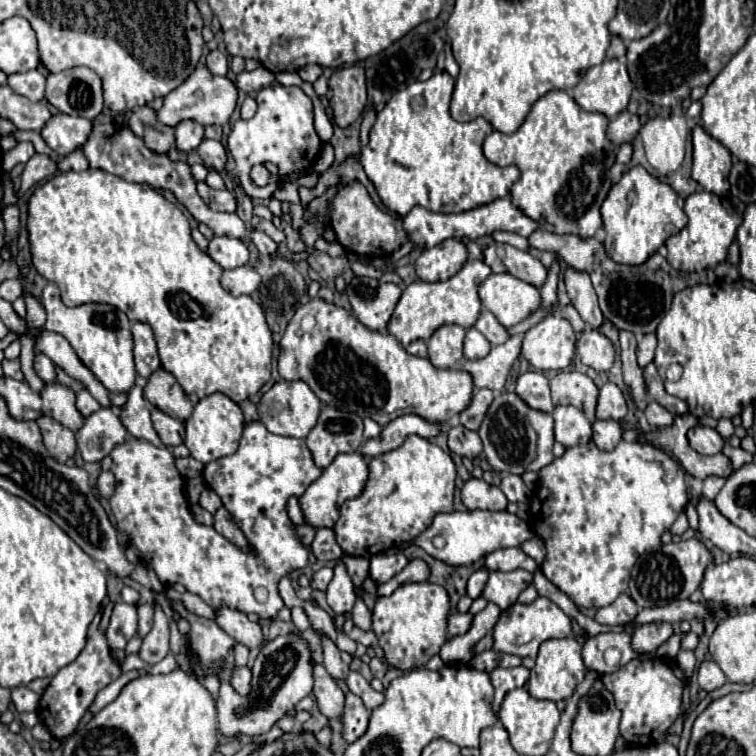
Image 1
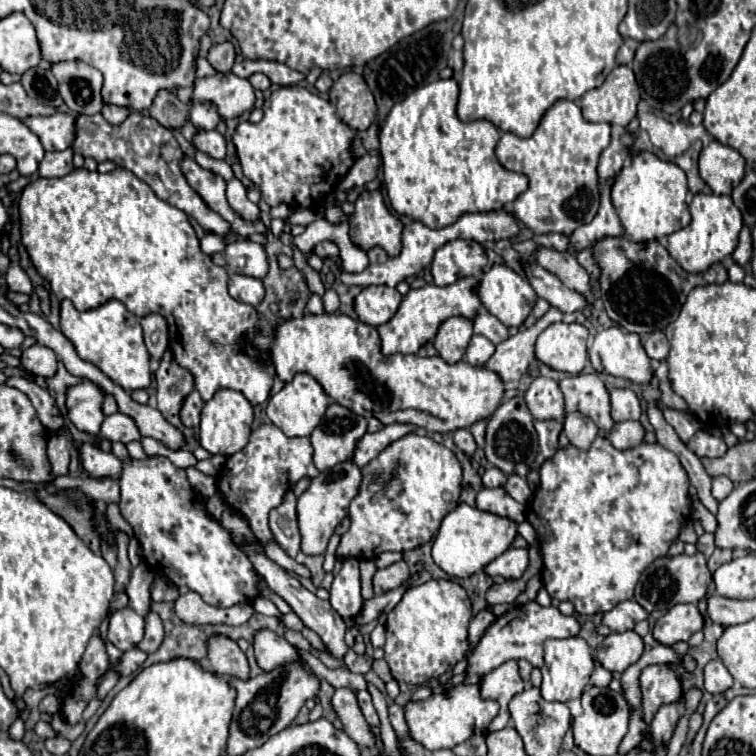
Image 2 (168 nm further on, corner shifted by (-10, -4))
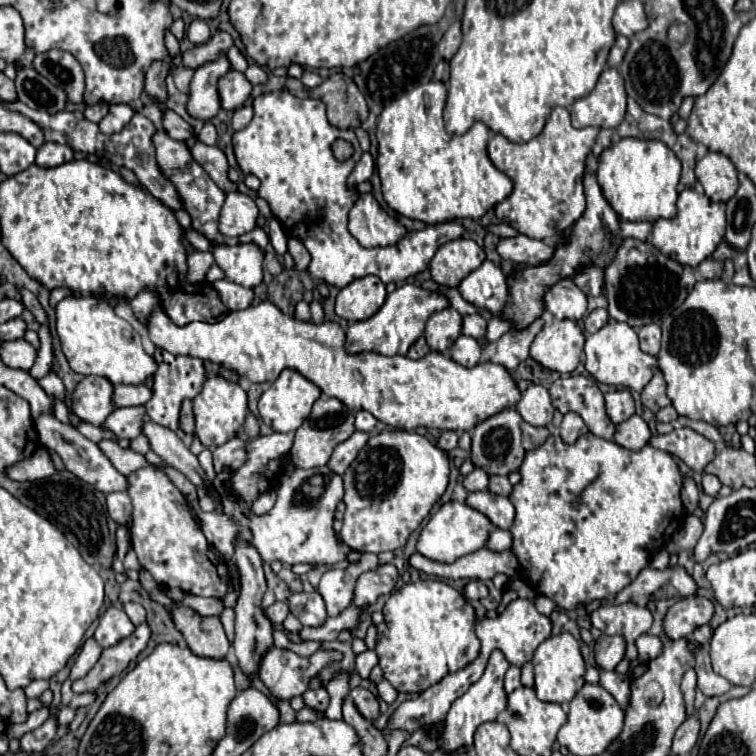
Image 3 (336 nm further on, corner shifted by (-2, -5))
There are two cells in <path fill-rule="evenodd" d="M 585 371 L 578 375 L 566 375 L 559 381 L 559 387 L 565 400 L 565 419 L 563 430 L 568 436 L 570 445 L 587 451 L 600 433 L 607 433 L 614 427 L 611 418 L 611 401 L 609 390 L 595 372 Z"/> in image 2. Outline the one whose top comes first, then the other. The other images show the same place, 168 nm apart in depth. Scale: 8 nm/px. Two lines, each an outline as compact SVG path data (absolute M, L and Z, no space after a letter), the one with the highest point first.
M587 372L566 375L558 382L565 400L565 413L581 412L598 426L600 433L607 433L615 423L611 418L609 390L595 372Z
M577 411L565 413L563 430L568 436L570 445L583 451L589 450L596 437L600 435L598 426L590 418Z

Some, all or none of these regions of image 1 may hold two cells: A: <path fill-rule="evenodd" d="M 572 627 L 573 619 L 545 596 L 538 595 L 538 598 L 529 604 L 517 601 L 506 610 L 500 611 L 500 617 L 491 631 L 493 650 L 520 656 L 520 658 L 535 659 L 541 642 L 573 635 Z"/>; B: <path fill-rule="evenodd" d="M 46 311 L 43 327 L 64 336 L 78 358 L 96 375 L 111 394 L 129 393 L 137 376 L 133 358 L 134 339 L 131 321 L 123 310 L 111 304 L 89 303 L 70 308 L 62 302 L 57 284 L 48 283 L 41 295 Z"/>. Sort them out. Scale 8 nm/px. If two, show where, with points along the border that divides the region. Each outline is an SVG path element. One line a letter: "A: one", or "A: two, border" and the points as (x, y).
A: one
B: one

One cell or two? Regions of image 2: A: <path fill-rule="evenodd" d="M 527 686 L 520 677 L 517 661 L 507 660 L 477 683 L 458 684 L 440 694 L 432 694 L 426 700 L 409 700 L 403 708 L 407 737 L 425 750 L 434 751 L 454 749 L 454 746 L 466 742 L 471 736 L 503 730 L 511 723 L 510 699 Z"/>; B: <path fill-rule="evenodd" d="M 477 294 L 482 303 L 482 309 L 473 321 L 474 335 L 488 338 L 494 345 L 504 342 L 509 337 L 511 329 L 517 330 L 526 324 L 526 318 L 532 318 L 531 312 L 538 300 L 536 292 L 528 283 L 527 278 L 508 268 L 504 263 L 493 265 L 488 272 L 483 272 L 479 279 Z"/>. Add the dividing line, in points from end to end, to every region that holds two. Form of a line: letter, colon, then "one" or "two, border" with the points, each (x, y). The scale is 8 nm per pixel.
A: two, border (481, 681), (479, 693), (499, 705), (497, 714), (487, 725), (487, 731)
B: two, border (482, 308), (489, 311), (511, 328)

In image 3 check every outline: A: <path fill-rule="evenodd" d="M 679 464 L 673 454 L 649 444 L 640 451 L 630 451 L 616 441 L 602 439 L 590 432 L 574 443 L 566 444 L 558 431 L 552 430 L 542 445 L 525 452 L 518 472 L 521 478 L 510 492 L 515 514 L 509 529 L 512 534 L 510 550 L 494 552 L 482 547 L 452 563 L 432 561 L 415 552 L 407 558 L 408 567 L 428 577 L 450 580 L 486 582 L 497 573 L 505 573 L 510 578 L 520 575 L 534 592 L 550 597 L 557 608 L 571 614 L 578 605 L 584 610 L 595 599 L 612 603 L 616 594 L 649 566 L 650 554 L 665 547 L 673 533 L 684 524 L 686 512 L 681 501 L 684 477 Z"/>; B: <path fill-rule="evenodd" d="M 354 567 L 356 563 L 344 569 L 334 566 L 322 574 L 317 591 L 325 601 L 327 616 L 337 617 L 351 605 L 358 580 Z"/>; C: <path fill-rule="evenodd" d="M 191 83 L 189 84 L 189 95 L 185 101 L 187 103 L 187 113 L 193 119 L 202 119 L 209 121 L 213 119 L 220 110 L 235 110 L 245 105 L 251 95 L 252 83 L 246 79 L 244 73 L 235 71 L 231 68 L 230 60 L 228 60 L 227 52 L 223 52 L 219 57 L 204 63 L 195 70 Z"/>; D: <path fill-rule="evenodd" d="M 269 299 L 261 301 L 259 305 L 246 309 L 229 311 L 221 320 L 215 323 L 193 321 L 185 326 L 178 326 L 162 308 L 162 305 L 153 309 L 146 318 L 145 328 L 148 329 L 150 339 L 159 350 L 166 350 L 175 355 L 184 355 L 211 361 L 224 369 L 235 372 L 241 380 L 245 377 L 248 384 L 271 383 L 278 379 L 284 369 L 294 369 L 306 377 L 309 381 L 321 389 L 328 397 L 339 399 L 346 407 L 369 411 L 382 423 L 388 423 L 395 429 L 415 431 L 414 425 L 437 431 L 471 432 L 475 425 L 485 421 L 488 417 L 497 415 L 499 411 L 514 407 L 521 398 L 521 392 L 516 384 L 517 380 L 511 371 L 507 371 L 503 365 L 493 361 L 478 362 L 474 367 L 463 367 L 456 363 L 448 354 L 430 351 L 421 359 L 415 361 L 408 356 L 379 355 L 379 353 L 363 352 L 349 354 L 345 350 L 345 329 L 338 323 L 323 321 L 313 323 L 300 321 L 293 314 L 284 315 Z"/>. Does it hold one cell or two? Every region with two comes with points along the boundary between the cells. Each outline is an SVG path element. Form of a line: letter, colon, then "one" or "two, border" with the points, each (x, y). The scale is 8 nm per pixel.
A: two, border (510, 549), (517, 561), (518, 574)
B: one
C: two, border (230, 67), (219, 79), (217, 87), (222, 108)
D: one

